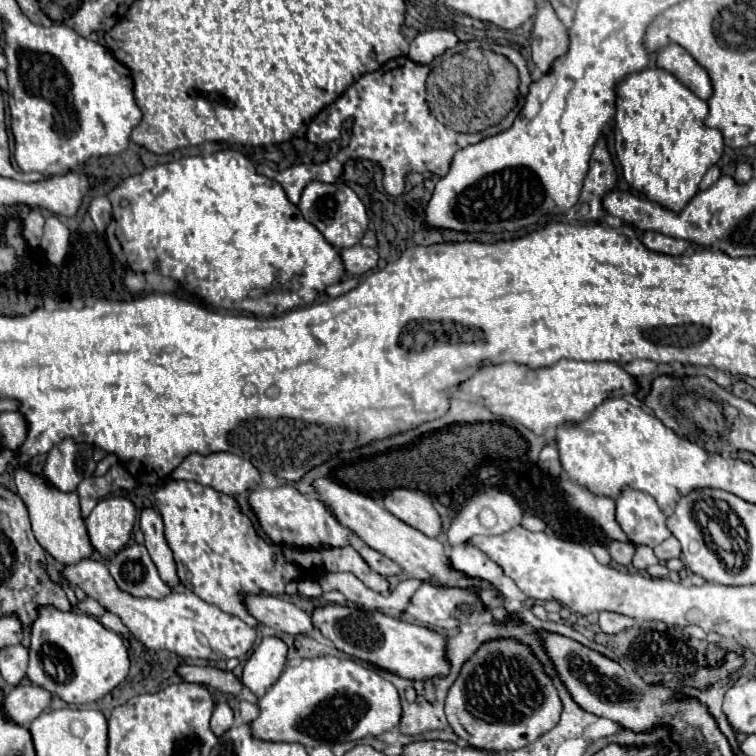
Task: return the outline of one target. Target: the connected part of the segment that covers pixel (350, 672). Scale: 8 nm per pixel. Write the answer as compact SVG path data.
M289 646L287 662L281 678L267 690L267 694L259 700L259 718L251 722L253 736L271 742L299 742L303 746L319 746L319 744L337 744L337 742L357 742L365 736L379 736L395 726L401 720L401 702L395 686L389 680L383 680L377 672L367 670L355 660L335 658L335 656L317 656L301 660L292 665L292 653L297 651Z

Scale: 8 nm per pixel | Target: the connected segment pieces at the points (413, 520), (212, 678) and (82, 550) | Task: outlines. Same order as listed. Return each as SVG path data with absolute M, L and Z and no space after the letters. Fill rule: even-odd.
M397 488L383 500L385 508L395 514L399 520L417 528L429 538L437 538L441 534L443 522L439 512L435 510L431 498L419 490Z
M181 664L177 668L177 676L183 682L209 686L213 690L231 694L237 700L247 700L251 704L255 704L255 700L257 700L257 696L247 686L243 686L241 680L233 672L229 672L229 670L221 670L221 668L213 668L213 666L189 666L189 664Z
M15 454L15 484L17 484L17 494L25 502L33 526L33 534L37 542L41 544L43 550L47 550L57 562L61 564L77 564L79 560L89 558L95 548L91 548L91 540L87 536L85 520L81 516L79 508L79 496L77 492L59 492L57 488L51 488L43 476L37 476L27 470L25 462L21 460L19 454Z

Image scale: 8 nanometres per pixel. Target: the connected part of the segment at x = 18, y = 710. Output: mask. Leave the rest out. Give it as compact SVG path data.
M19 684L5 696L3 708L11 722L29 726L31 720L35 720L41 712L49 708L51 698L53 698L51 692L39 688L37 684L25 684L25 686Z

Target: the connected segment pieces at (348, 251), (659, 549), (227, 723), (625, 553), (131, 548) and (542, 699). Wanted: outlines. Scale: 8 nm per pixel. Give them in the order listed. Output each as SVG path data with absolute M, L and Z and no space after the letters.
M355 244L353 248L343 248L341 258L343 258L343 264L347 268L347 274L351 274L351 276L361 276L361 274L373 270L379 262L377 250L365 248L361 244Z
M671 536L671 538L663 540L661 544L657 544L657 546L653 548L653 552L655 552L655 556L659 558L659 562L667 562L667 560L671 560L671 558L679 558L679 556L681 556L681 548L679 548L679 542L677 542L675 536Z
M223 702L223 704L217 704L215 710L213 710L213 716L211 716L211 730L215 736L221 736L223 732L227 732L233 724L233 710Z
M611 542L609 544L609 554L611 558L621 564L621 566L629 566L631 564L631 558L633 558L633 546L629 544L623 544L623 542Z
M129 544L119 550L107 562L107 568L119 588L137 598L163 598L171 592L143 544Z
M495 640L495 642L483 644L463 666L459 678L455 680L455 684L447 694L445 714L455 734L457 734L457 726L461 726L463 734L457 734L457 736L463 738L471 748L503 752L503 750L523 748L535 742L547 730L551 730L559 722L561 700L557 696L557 690L551 678L543 672L543 666L525 644L515 640Z

